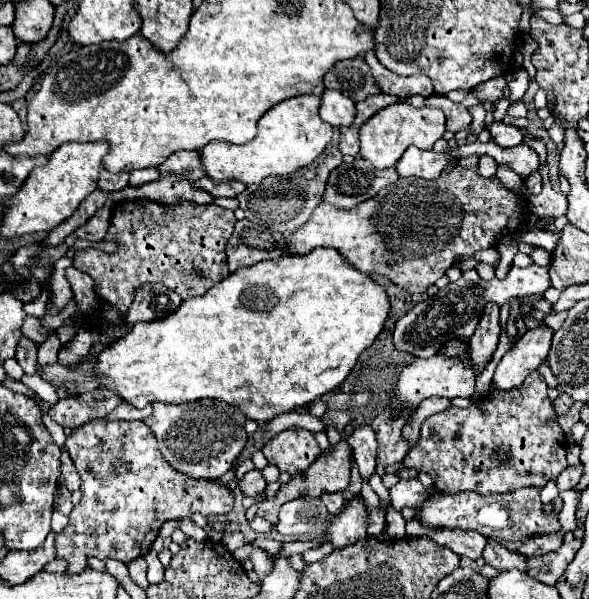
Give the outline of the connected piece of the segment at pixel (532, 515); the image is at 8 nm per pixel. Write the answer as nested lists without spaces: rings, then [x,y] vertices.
[[[523,488],[511,494],[493,494],[493,496],[479,496],[479,494],[443,494],[435,492],[427,498],[417,512],[417,520],[427,528],[461,528],[461,530],[475,530],[485,538],[495,540],[527,540],[535,534],[553,534],[561,530],[557,514],[561,512],[561,498],[555,498],[555,510],[551,514],[541,512],[539,490]]]

